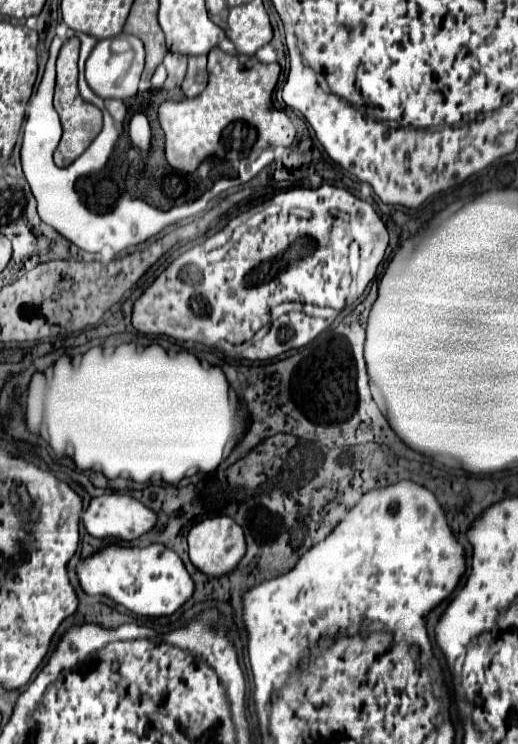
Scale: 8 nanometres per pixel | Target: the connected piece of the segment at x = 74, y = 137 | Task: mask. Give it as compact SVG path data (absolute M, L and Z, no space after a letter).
M78 37L68 39L62 45L60 55L58 55L58 61L56 61L58 77L56 77L54 109L58 111L60 121L62 121L62 129L64 129L62 139L60 139L60 145L58 145L56 153L54 153L54 163L58 167L68 167L68 163L76 161L86 151L86 147L94 141L94 137L100 133L100 129L102 129L102 111L96 105L86 103L80 97L80 93L78 93L78 49L80 49Z

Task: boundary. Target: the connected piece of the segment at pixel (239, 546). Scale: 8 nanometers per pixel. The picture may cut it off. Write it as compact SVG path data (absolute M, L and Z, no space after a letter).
M208 517L190 529L188 553L190 553L190 561L194 563L196 569L200 569L206 575L220 577L220 575L232 571L238 565L238 561L244 557L244 553L246 553L244 533L242 533L240 525L236 525L236 521L232 521L230 517Z

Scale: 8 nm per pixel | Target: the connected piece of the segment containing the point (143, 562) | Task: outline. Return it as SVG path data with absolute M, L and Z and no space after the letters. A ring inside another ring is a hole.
M110 545L80 563L78 579L88 595L108 595L128 611L144 617L174 615L196 589L182 559L164 545L148 545L144 549Z

